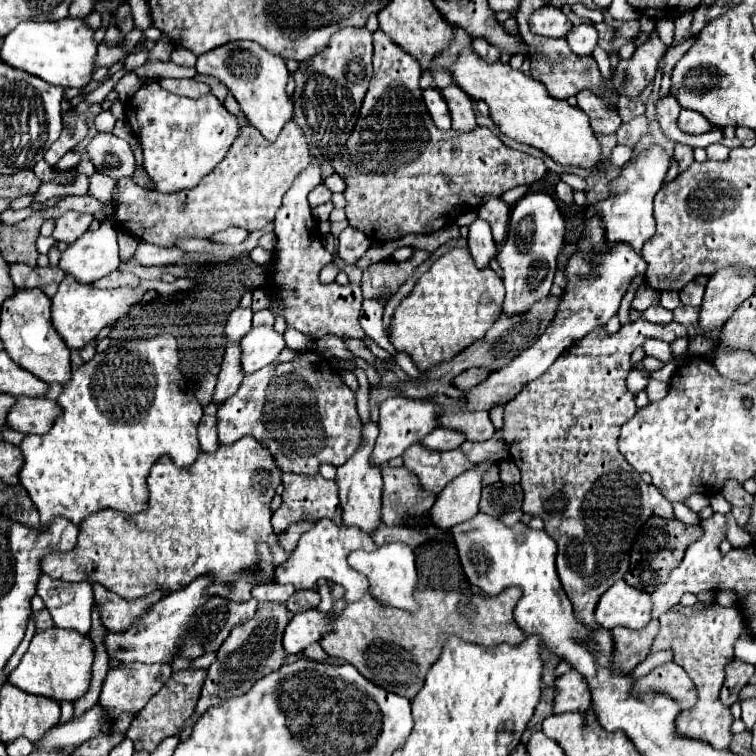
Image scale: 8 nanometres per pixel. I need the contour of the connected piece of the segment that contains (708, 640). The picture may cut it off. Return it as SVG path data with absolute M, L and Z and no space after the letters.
M695 603L693 607L675 605L659 617L661 629L651 645L651 653L671 651L673 661L681 665L697 687L695 709L681 711L675 719L675 729L681 737L705 741L715 749L729 749L733 741L733 715L729 707L719 701L719 691L725 681L725 667L733 661L733 647L743 629L743 617L735 607L721 607L717 603L703 605Z

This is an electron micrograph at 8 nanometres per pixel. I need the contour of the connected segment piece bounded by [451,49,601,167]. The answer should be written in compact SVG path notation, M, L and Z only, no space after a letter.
M465 49L451 65L451 77L469 97L483 99L489 105L489 115L503 135L545 151L561 165L593 167L599 159L601 147L591 131L587 115L579 107L571 107L567 101L551 99L545 85L521 69L513 69L499 59L487 63L473 49Z

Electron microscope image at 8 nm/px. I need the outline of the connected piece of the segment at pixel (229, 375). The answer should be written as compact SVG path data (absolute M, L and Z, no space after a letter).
M229 341L227 349L225 349L225 355L223 355L213 403L221 405L229 395L233 395L239 389L239 383L243 381L243 375L245 375L245 371L241 367L241 343L239 341Z

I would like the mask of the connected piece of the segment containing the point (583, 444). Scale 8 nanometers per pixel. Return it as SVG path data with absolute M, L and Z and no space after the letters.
M637 319L621 327L615 335L607 335L605 329L591 331L591 335L585 335L583 341L569 347L539 379L527 383L521 393L505 405L505 427L501 435L509 443L509 459L513 459L521 471L523 511L541 517L545 521L545 531L557 541L557 573L563 591L573 605L577 621L593 631L601 629L593 617L595 603L611 583L623 579L627 573L629 551L639 525L651 515L673 517L671 503L657 487L645 483L617 449L619 429L637 411L633 395L625 387L625 379L631 371L629 357L635 347L657 337L659 333L655 331L663 331L663 341L669 343L679 337L687 339L687 329L677 321L657 325L647 319Z

